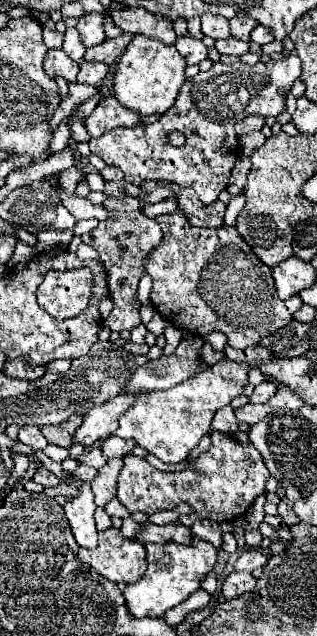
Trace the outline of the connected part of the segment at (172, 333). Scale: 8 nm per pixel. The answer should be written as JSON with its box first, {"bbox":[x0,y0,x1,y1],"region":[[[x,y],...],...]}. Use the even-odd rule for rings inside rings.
{"bbox":[163,324,182,355],"region":[[[169,324],[163,331],[166,339],[166,345],[163,348],[164,355],[170,355],[173,353],[174,349],[178,346],[182,339],[182,330],[175,328],[173,325]]]}

